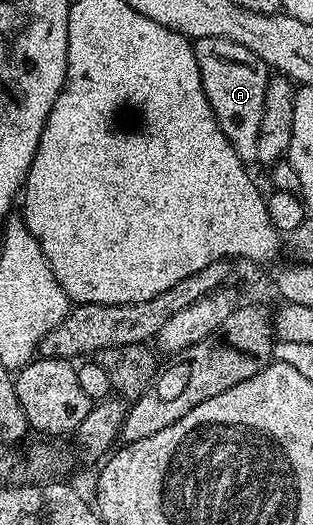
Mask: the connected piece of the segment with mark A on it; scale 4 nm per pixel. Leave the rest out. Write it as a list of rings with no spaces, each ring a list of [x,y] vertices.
[[[199,38],[193,42],[193,51],[199,64],[203,88],[223,136],[231,140],[231,148],[247,164],[257,162],[259,148],[259,120],[263,120],[263,96],[267,96],[270,67],[255,52],[226,38]]]

